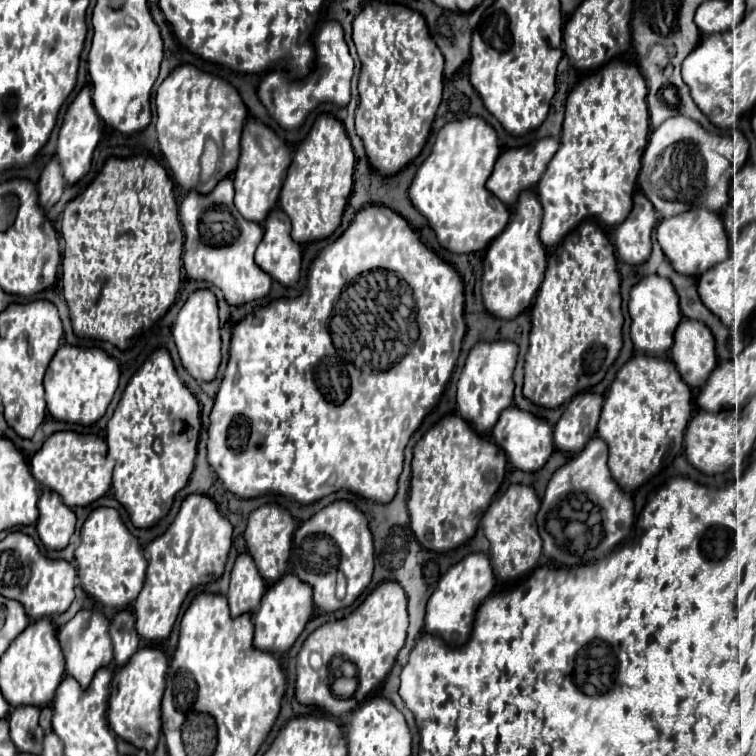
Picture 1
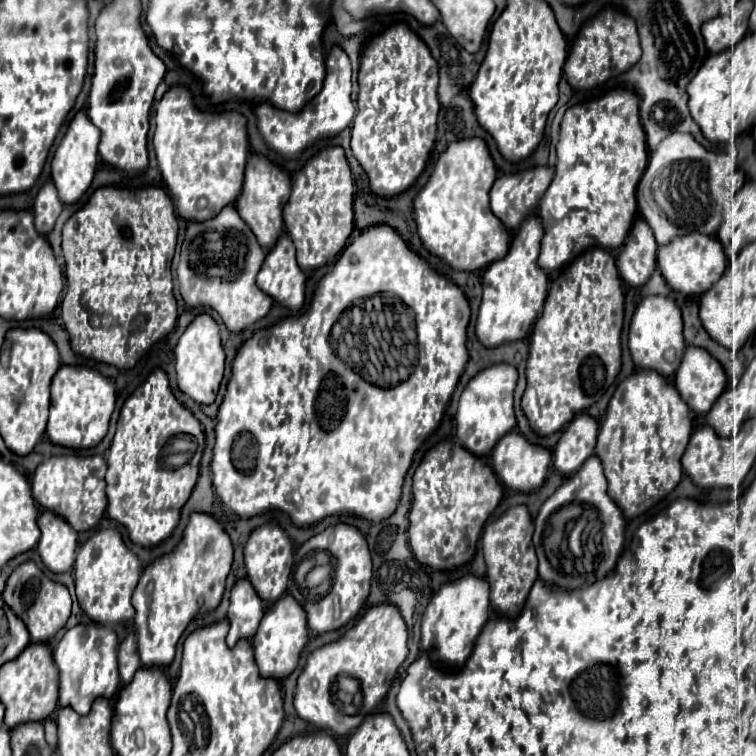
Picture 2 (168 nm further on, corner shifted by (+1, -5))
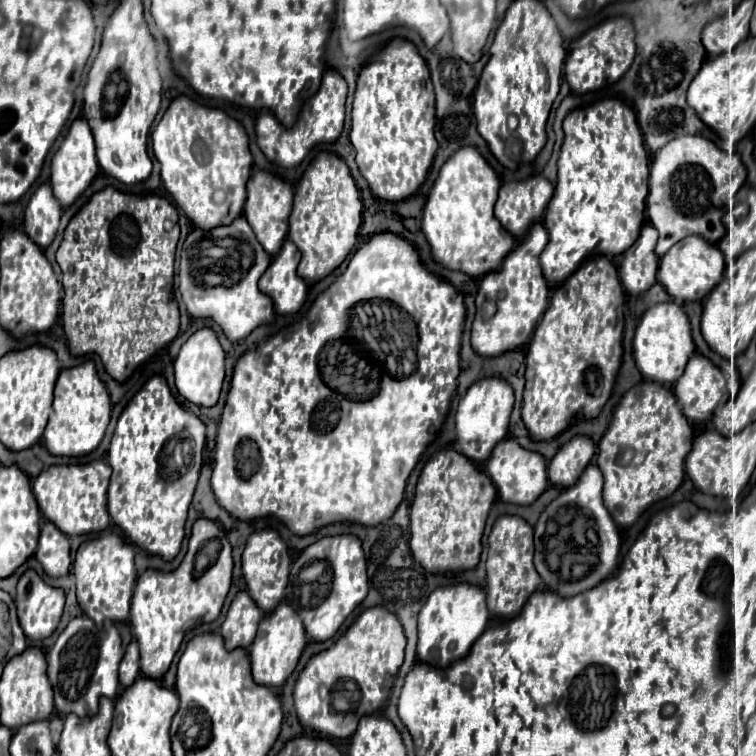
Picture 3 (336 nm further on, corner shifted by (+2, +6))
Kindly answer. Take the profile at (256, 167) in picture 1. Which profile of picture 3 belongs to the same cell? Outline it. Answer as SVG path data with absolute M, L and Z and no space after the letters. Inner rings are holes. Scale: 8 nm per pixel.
M254 170L250 180L248 180L248 200L244 206L244 216L248 224L252 226L256 240L262 244L262 248L270 254L276 256L288 236L288 218L292 212L292 186L270 172L264 170Z

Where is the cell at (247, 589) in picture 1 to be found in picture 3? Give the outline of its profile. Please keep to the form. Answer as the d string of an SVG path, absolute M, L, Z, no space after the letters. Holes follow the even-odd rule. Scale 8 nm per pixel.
M246 592L236 594L220 630L226 650L236 650L236 648L248 650L250 644L254 642L262 618L264 618L262 612L258 612L258 608L250 604L250 596L246 596Z

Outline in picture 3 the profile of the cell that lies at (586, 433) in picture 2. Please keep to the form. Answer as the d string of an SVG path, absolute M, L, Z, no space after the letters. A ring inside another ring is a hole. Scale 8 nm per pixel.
M576 436L564 444L548 464L548 480L552 486L570 488L594 458L594 442L586 436Z

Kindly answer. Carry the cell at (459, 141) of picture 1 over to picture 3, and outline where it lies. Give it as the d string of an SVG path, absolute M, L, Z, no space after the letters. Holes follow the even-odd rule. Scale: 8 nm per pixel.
M460 148L446 160L430 190L422 218L422 232L438 264L472 278L502 268L504 258L514 248L514 236L510 236L494 216L498 188L498 176L476 148Z

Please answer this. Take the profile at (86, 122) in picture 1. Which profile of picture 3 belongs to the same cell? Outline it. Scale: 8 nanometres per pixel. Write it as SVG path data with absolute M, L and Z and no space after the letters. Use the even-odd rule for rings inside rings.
M74 120L62 146L52 158L52 174L50 174L50 186L56 196L56 200L62 204L62 208L72 206L82 192L90 186L94 176L98 174L98 160L94 156L94 136L90 136L90 126L86 120Z

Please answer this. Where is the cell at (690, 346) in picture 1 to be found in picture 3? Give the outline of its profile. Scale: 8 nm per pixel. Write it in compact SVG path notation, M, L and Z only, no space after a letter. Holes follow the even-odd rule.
M696 352L696 354L692 356L692 358L690 358L690 364L686 364L686 372L682 374L682 380L678 380L678 384L674 384L674 394L676 394L676 400L678 400L680 408L682 408L682 414L684 414L686 418L688 418L688 422L690 422L690 424L696 424L696 426L698 426L698 424L708 424L708 422L712 420L712 414L714 414L714 410L716 410L718 406L725 404L729 400L733 402L736 399L736 396L738 394L741 385L741 377L737 369L736 359L737 357L735 358L734 363L732 363L732 361L726 360L726 364L728 364L728 372L720 372L720 370L718 370L718 368L716 368L716 366L714 366L714 364L712 364L710 360L706 360L706 358L704 358L704 356L700 356L698 352Z

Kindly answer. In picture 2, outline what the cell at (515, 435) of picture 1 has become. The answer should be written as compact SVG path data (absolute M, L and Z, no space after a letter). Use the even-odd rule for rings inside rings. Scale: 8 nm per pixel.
M509 431L491 451L493 471L499 481L515 491L539 489L551 467L551 451L533 445L521 433Z

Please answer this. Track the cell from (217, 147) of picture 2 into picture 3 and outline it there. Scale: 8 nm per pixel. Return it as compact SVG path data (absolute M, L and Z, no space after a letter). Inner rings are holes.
M178 96L172 100L160 124L152 132L152 150L160 162L160 176L166 192L194 226L212 230L232 224L232 220L242 214L246 202L246 182L252 172L252 154L248 150L248 136L234 118L226 116L218 108L206 108L186 96Z

